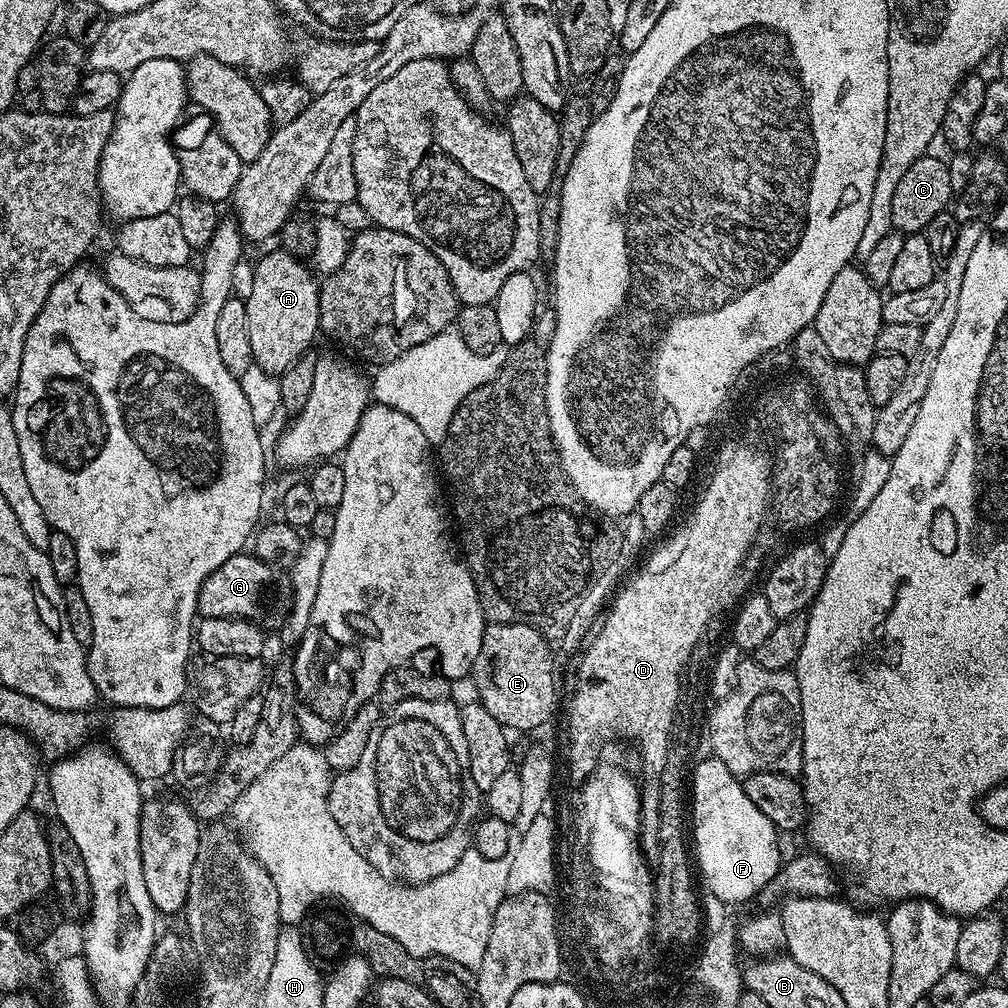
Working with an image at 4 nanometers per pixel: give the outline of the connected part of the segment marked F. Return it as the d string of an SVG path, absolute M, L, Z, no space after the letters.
M707 759L698 761L696 769L693 767L690 772L691 811L696 816L700 856L707 873L703 882L707 891L712 891L724 904L755 901L780 868L781 837L770 818L746 798L741 777L733 774L726 762Z

